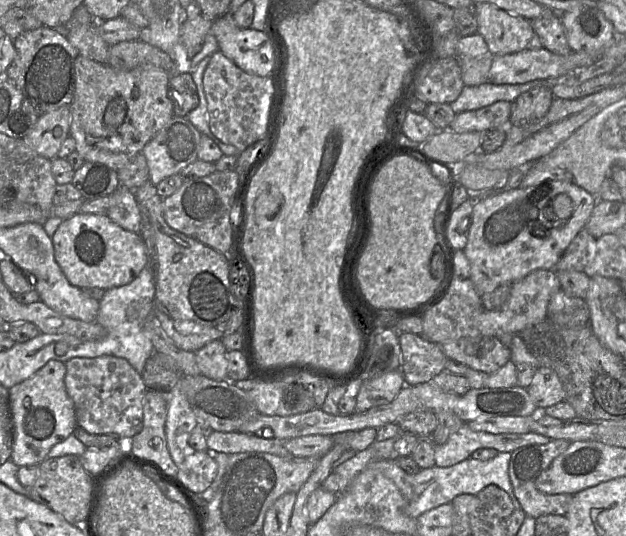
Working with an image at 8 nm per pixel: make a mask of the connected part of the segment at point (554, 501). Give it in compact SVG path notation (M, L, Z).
M562 439L551 440L547 444L527 445L511 453L508 473L513 492L526 516L537 519L543 515L566 515L574 494L544 494L536 488L536 480L553 460L563 453L571 442Z

